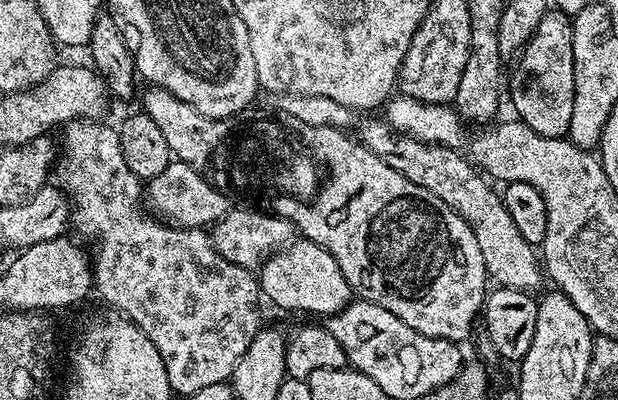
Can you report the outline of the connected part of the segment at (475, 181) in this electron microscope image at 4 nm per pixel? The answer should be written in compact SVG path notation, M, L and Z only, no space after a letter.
M387 119L368 120L360 128L358 139L366 145L378 158L390 166L390 170L398 170L414 186L422 186L422 190L430 190L434 198L442 198L446 206L456 211L474 232L475 241L482 250L487 279L501 288L517 288L523 292L532 292L542 280L542 264L538 252L533 245L518 234L518 226L510 218L501 193L491 188L493 185L478 171L471 159L464 160L457 149L444 148L441 144L427 144L412 136L404 136L389 126Z

